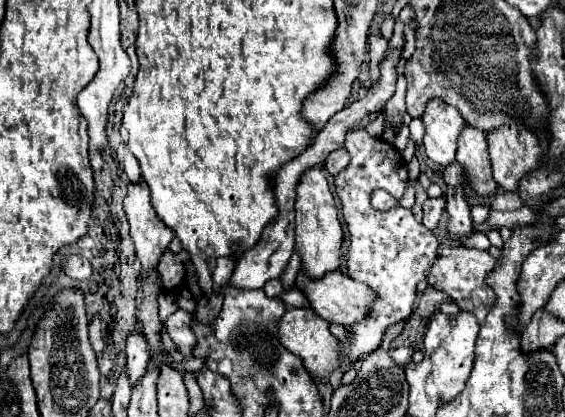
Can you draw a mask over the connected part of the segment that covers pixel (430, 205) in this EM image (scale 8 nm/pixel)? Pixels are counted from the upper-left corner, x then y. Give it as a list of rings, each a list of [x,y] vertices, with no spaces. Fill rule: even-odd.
[[[439,197],[439,199],[427,199],[425,203],[423,203],[423,225],[427,227],[427,229],[435,229],[437,227],[437,223],[439,223],[439,219],[441,219],[441,215],[443,215],[443,211],[445,211],[445,199],[443,197]]]

